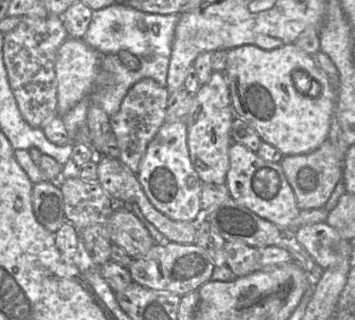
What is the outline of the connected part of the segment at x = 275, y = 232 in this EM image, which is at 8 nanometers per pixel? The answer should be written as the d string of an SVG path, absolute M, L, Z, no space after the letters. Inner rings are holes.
M228 197L217 206L213 206L204 213L204 221L208 221L217 233L226 241L244 242L249 246L267 247L278 246L287 250L292 260L310 276L311 285L315 285L324 271L298 242L294 229L283 229L272 222L258 216L233 198Z

